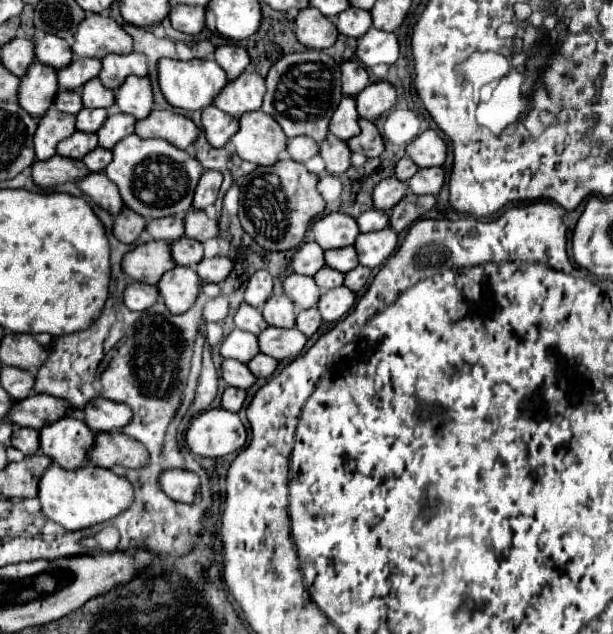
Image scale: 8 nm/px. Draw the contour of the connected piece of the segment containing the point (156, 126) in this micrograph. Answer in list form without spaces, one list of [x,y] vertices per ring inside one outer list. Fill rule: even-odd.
[[[152,110],[144,120],[136,120],[134,134],[140,138],[162,138],[172,146],[186,150],[198,136],[196,124],[170,110]]]

